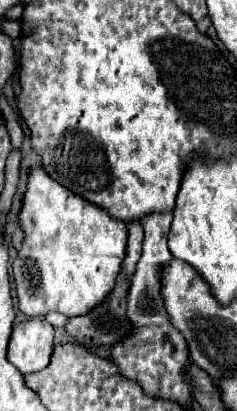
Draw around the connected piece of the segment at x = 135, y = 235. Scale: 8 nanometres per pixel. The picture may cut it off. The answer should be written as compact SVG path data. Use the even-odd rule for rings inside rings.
M140 221L128 223L128 253L126 253L126 259L124 259L124 265L122 265L122 271L128 277L134 275L136 263L142 255L142 239L144 239L144 231L142 231Z

